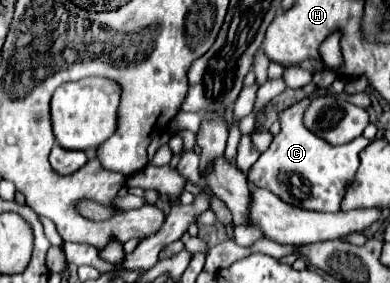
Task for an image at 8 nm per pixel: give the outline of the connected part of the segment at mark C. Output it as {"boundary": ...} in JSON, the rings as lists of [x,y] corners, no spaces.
{"boundary":[[[301,100],[283,112],[279,112],[281,132],[273,138],[271,146],[259,156],[259,160],[249,170],[247,178],[259,186],[267,188],[277,194],[283,202],[305,208],[305,210],[319,210],[319,212],[337,212],[349,182],[353,182],[355,172],[359,168],[359,152],[371,144],[363,136],[341,144],[329,146],[325,140],[317,138],[303,126],[303,112],[309,100]]]}

